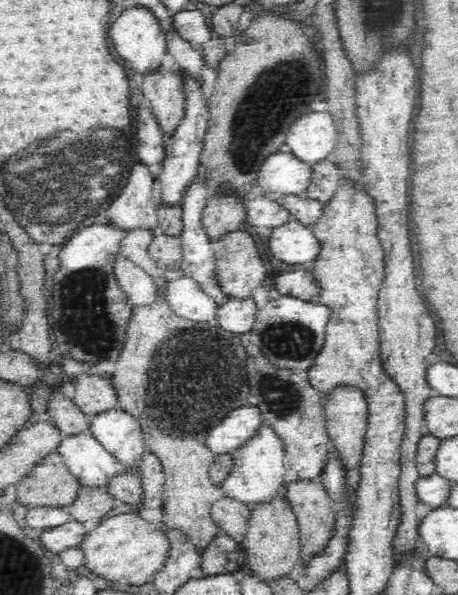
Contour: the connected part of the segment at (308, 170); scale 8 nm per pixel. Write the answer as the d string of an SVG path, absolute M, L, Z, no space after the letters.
M275 152L268 155L258 171L256 184L262 187L264 195L278 198L281 195L303 195L306 191L312 175L312 166L295 157L291 152Z

